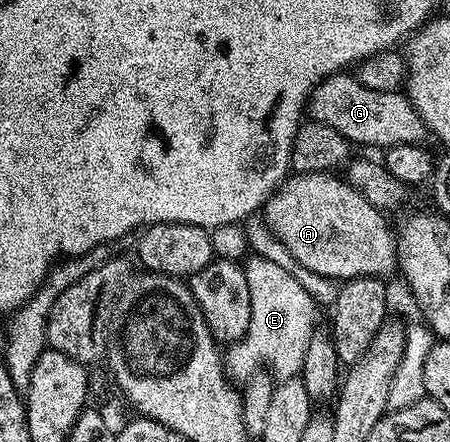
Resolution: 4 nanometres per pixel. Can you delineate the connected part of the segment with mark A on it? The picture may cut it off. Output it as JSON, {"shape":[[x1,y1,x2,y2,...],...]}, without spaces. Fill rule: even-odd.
{"shape":[[293,173,291,177,285,181,284,185,264,203,262,207,263,221,267,222,268,229,278,239,282,240,282,244,286,244,286,252,290,252,290,256,294,256,297,266,302,268,310,268,312,274,317,274,323,278,333,280,347,280,349,278,378,278,383,279,384,274,388,274,391,270,395,271,398,266,398,255,396,253,397,235,388,227,385,211,374,208,374,204,370,204,370,200,366,200,366,196,359,194,354,187,349,184,343,177,337,176,335,173,327,174,298,174]]}

